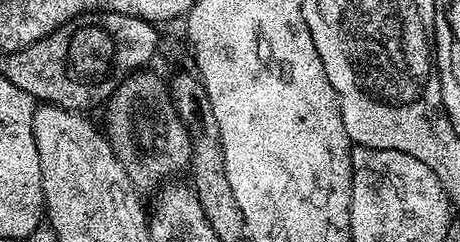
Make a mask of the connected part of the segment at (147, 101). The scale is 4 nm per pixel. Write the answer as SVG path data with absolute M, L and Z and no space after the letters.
M138 70L127 79L122 80L103 108L106 128L104 131L107 133L107 139L113 148L115 158L119 158L119 162L123 162L131 182L145 194L148 194L149 191L152 193L162 181L172 177L169 176L172 172L186 171L189 168L189 159L193 157L193 141L190 140L187 130L175 110L168 83L164 79L161 81L155 73L149 71Z

